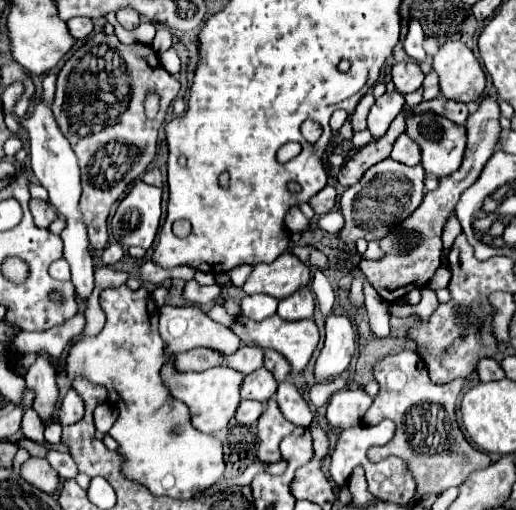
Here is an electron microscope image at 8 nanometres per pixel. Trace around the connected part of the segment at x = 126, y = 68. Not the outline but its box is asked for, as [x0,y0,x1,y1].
[53,33,179,249]

